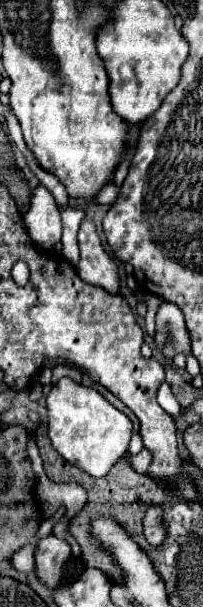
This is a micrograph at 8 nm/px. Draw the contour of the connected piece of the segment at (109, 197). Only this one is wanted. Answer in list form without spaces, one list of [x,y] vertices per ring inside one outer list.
[[[109,182],[109,184],[103,188],[103,194],[99,196],[97,204],[113,204],[113,202],[117,200],[119,192],[121,192],[121,186],[115,184],[115,182]]]

